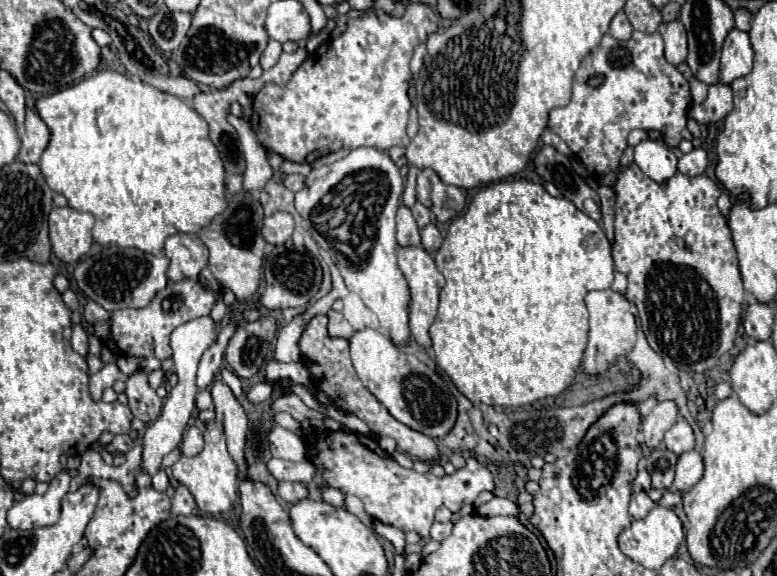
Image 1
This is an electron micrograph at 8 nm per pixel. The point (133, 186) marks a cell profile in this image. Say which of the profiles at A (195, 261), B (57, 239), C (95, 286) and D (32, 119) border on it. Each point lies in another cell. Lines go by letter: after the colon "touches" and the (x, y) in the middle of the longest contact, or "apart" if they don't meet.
A: touches (176, 233)
B: touches (91, 215)
C: touches (133, 247)
D: touches (47, 129)

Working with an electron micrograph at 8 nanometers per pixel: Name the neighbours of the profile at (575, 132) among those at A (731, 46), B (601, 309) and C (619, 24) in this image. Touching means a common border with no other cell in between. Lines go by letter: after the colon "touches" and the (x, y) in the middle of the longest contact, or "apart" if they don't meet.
A: apart
B: apart
C: touches (620, 39)

